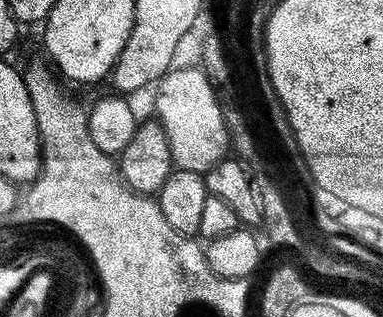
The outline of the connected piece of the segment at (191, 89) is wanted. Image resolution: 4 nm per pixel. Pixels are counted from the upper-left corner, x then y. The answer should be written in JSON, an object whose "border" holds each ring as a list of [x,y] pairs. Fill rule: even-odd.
{"border":[[[199,68],[168,71],[159,88],[156,117],[170,140],[172,161],[178,169],[206,173],[226,157],[231,144],[216,91]]]}

